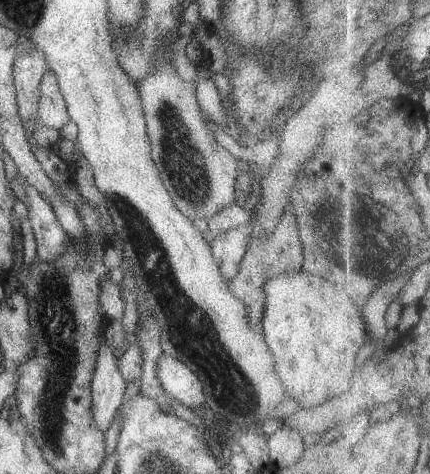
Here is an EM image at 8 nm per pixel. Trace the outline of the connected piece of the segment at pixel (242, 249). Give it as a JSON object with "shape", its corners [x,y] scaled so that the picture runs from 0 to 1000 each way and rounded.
{"shape":[[[549,481],[512,489],[486,511],[488,534],[502,546],[512,580],[526,597],[535,597],[553,576],[553,559],[572,534],[574,506],[567,481]]]}

